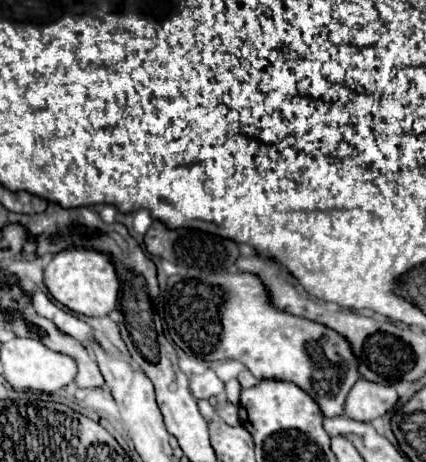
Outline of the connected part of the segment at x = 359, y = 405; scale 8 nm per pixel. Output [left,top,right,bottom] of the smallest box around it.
[345,378,399,422]

